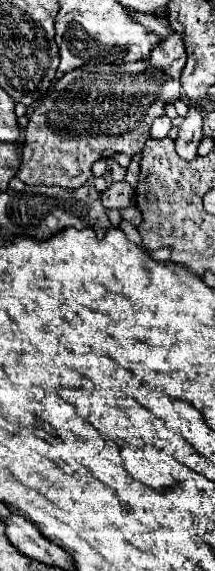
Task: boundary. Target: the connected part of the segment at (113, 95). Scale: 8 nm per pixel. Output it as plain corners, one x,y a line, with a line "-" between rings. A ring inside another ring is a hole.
173,33
161,41
149,59
123,65
85,65
65,73
55,91
29,115
27,137
21,149
17,177
25,185
63,185
77,189
91,177
91,165
103,157
143,151
155,117
165,115
165,105
181,95
181,71
185,65
183,39

